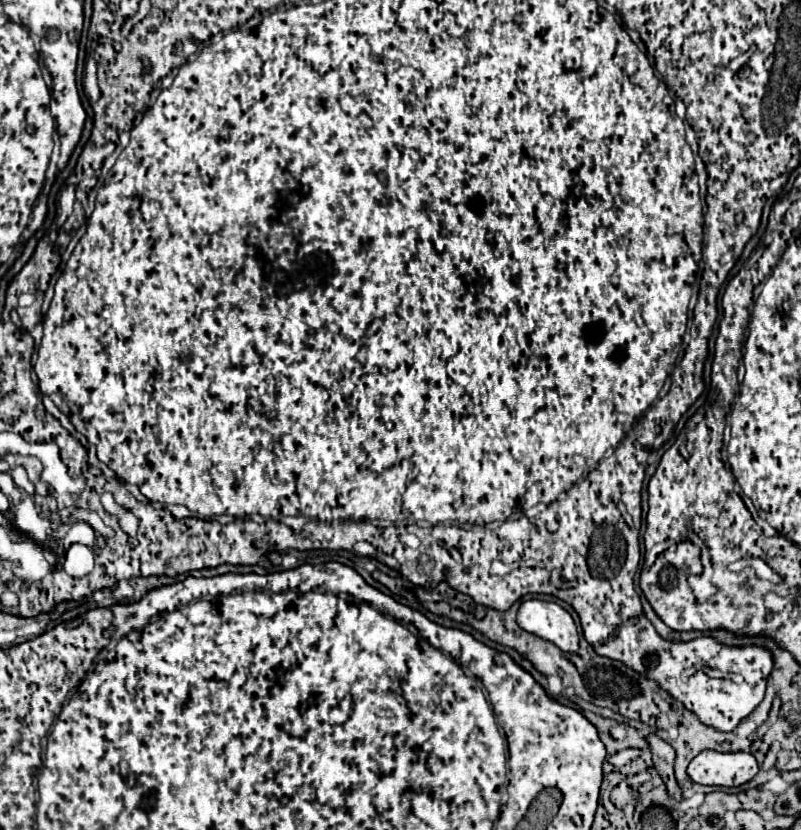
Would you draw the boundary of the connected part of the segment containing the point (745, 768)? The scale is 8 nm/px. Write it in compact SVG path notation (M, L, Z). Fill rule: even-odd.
M701 751L687 767L687 775L701 785L739 787L757 775L757 761L751 753Z

